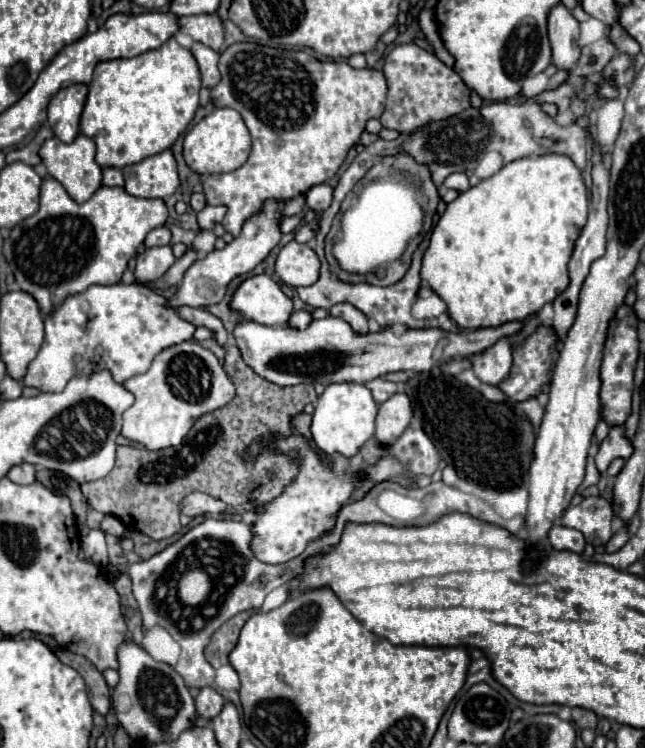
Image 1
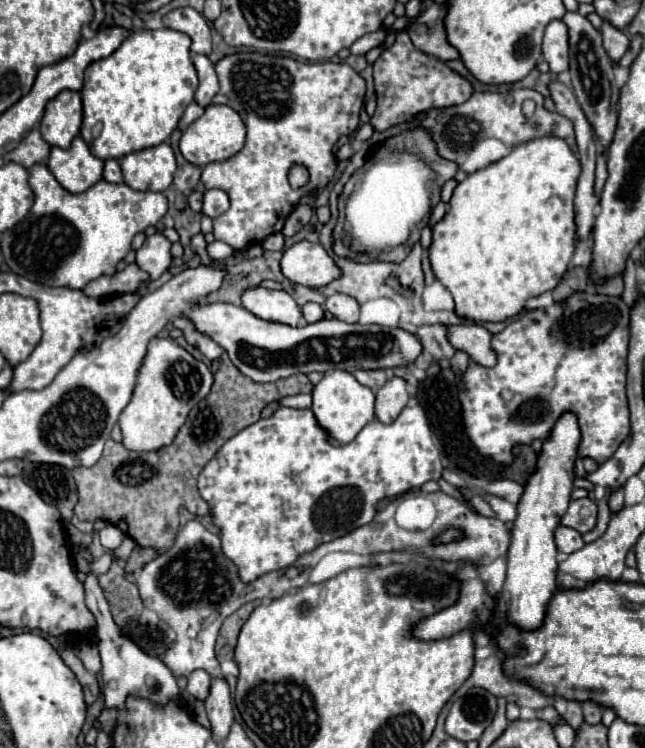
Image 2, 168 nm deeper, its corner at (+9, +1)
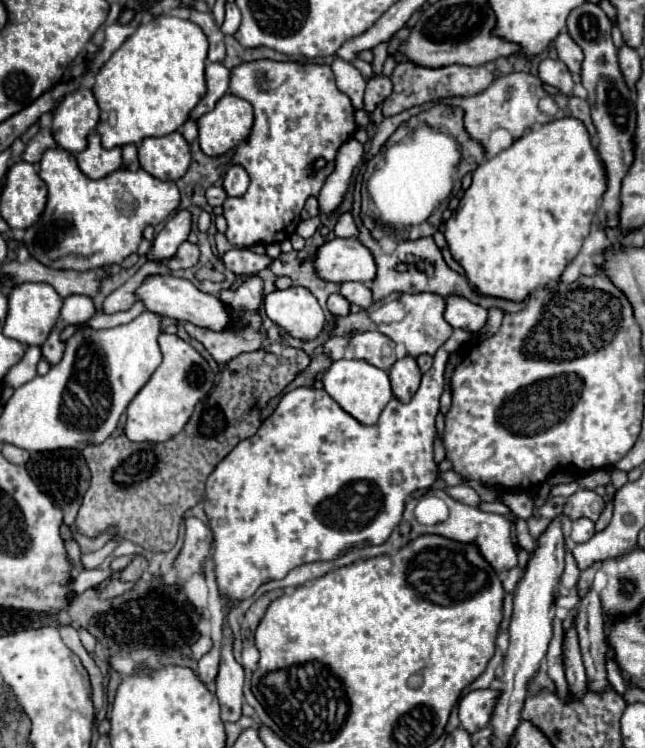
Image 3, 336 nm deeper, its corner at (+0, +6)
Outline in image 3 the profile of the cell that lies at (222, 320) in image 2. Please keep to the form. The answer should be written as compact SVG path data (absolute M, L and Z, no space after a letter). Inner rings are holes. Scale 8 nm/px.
M157 274L157 276L147 276L141 286L135 290L135 296L143 302L145 310L165 316L165 318L175 318L179 322L193 322L195 326L209 328L209 330L223 330L231 324L229 320L229 310L227 306L213 294L205 294L197 290L189 280L173 276L173 274Z

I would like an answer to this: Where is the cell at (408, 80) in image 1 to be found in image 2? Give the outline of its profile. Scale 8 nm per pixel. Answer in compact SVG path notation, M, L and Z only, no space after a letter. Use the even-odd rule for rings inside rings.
M400 31L392 47L388 47L374 63L374 85L376 85L376 113L370 119L374 131L386 131L412 119L420 111L444 109L464 103L472 95L472 85L446 67L440 59L418 51L408 33Z

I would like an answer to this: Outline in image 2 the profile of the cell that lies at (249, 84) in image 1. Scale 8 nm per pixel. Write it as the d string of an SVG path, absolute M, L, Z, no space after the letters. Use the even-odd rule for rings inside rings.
M244 51L244 53L234 53L234 55L226 55L222 57L216 65L216 75L218 75L218 81L220 81L220 91L214 95L212 103L214 105L224 105L228 101L228 105L232 105L234 109L238 107L238 115L242 117L244 125L246 125L246 145L240 153L236 153L234 157L230 157L228 161L222 161L222 163L210 163L202 169L202 183L206 189L224 189L226 195L230 197L230 209L226 213L222 213L220 217L214 219L214 237L228 243L230 247L234 249L242 249L242 247L248 247L252 241L254 243L260 243L264 237L272 235L272 233L278 233L282 231L284 227L284 221L286 217L290 215L292 207L298 203L298 199L308 193L310 189L318 187L318 189L324 189L326 183L332 179L334 171L336 171L336 163L334 163L334 157L332 157L332 145L338 141L338 137L342 135L352 135L356 129L358 129L358 113L364 105L364 95L366 95L366 81L348 65L348 63L304 63L304 61L296 61L296 59L290 59L290 57L278 57L278 55L264 55L264 53L256 53L256 51ZM292 165L304 165L310 173L310 179L304 187L298 187L294 189L288 181L288 171Z

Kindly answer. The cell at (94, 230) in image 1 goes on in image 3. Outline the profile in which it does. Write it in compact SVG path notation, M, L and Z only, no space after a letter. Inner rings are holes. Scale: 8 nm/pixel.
M51 148L43 154L39 176L47 184L49 200L39 222L25 230L23 244L27 246L27 250L31 252L35 260L41 260L43 264L53 266L53 268L91 270L95 266L101 268L101 266L121 264L129 254L137 252L137 246L143 240L143 228L147 224L157 226L161 220L165 220L171 212L179 208L179 190L175 182L159 180L147 174L143 168L135 172L121 168L101 180L91 180L79 170L75 156L63 148Z

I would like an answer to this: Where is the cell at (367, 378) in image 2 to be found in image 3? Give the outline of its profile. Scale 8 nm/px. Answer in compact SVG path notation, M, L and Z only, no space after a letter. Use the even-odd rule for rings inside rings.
M377 330L355 334L351 338L351 344L353 344L353 352L357 360L365 360L385 372L389 372L389 368L397 360L395 342Z

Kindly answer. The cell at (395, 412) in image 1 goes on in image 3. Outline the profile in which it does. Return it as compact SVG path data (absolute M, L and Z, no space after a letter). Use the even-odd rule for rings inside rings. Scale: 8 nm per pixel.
M405 356L405 358L399 358L393 368L391 368L391 386L393 386L393 394L407 402L419 388L419 382L421 382L421 370L417 366L417 360L413 356Z

